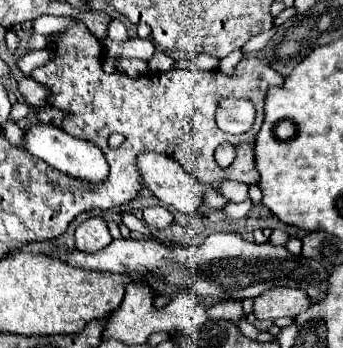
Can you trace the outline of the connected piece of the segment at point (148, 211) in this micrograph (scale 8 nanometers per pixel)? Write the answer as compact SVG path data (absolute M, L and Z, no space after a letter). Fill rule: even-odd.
M163 206L145 208L145 210L143 210L143 220L145 220L145 224L147 224L151 230L165 230L165 228L169 228L169 226L175 222L173 214L171 214L167 208L163 208Z

